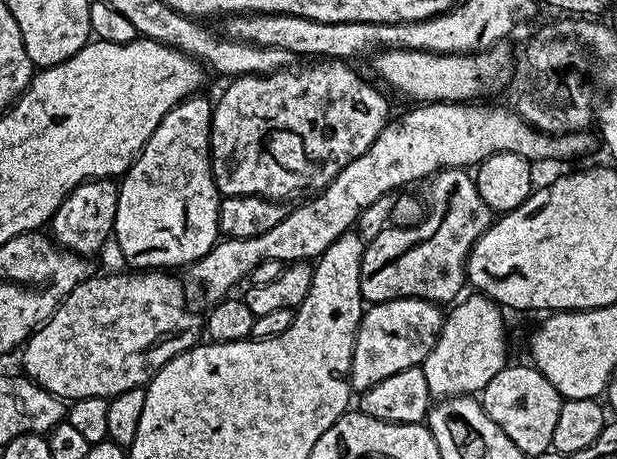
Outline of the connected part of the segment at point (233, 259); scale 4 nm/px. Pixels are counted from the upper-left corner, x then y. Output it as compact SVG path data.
M425 102L425 103L422 103L422 104L412 105L410 107L412 110L405 111L404 114L400 116L400 118L392 117L390 119L390 121L388 121L387 125L383 127L383 131L380 132L380 134L377 136L377 140L373 140L373 144L369 144L369 148L365 152L361 152L361 156L357 156L357 160L353 160L349 164L345 164L345 168L341 168L341 172L337 175L337 177L332 182L330 182L330 184L327 187L325 187L321 191L318 191L318 193L316 193L314 196L308 197L306 200L303 200L303 201L308 200L308 202L303 202L303 203L300 204L300 206L295 206L295 207L292 205L290 207L290 209L288 209L288 211L287 211L287 215L285 216L285 220L281 220L281 224L276 224L275 227L269 228L269 232L261 232L261 236L249 236L248 238L228 238L228 237L224 237L222 240L216 242L215 247L213 247L210 250L210 252L208 252L205 256L201 256L201 260L197 260L196 262L192 262L190 267L189 267L189 273L191 273L191 282L192 282L192 284L195 285L196 288L199 289L201 293L203 293L203 298L204 298L205 301L207 301L207 304L216 304L216 303L222 301L223 299L227 298L228 295L230 295L232 293L232 291L234 291L234 290L231 290L231 289L233 289L234 286L237 285L238 282L242 280L242 278L243 278L243 281L247 280L247 279L250 279L251 273L253 272L253 268L257 268L257 264L262 264L263 261L265 261L265 260L277 260L278 262L282 262L284 264L290 264L290 263L293 263L293 262L310 263L312 260L317 260L325 252L325 248L329 248L329 244L333 244L333 240L337 240L339 237L341 237L341 235L348 233L348 231L350 231L352 229L352 227L354 227L356 225L356 222L358 221L359 217L361 216L361 212L365 208L369 208L369 204L377 204L377 200L381 200L381 196L385 196L386 194L398 191L400 188L410 187L410 186L407 186L407 185L410 184L410 182L419 182L419 181L422 180L422 178L424 178L424 180L430 179L432 176L438 174L440 170L458 170L460 168L474 168L474 167L478 166L479 163L484 162L485 160L489 160L489 156L497 156L497 152L513 152L517 156L521 156L522 158L527 159L527 161L532 163L532 164L538 164L538 162L567 162L567 161L570 160L570 158L583 158L583 157L585 157L586 154L589 153L590 150L594 148L595 142L596 142L596 146L597 146L597 138L596 138L596 135L594 133L584 132L584 131L578 130L577 132L573 132L572 134L547 134L543 130L538 130L538 128L536 128L536 126L531 125L531 123L524 120L520 116L520 114L516 114L514 109L508 108L506 105L504 105L505 107L495 106L495 107L492 108L492 110L490 110L490 108L487 107L487 106L479 106L479 105L483 105L483 104L468 104L467 102Z

